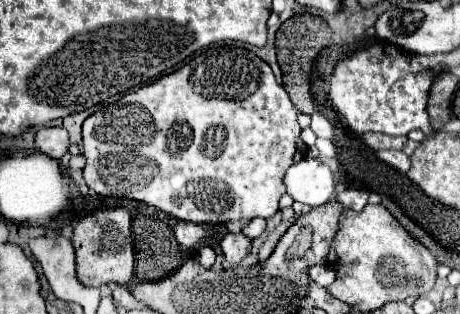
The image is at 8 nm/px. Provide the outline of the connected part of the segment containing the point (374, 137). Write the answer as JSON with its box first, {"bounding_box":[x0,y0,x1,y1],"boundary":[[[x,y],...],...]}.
{"bounding_box":[363,132,407,150],"boundary":[[[367,132],[363,134],[363,140],[369,148],[373,150],[385,150],[385,148],[395,148],[395,150],[403,150],[407,138],[395,138],[389,134],[379,134],[379,132]]]}

